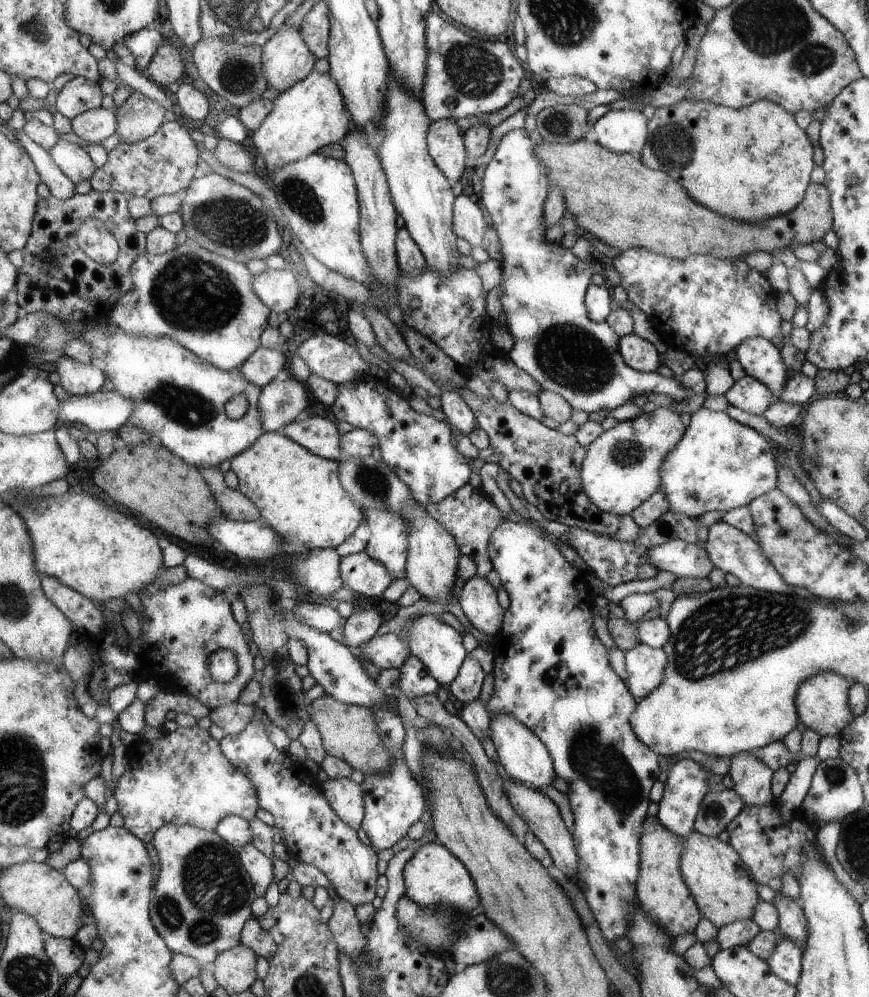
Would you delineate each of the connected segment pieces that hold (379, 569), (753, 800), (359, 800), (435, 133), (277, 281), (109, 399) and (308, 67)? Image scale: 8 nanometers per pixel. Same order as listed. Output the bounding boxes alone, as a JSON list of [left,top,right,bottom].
[[339,551,393,598],[728,751,774,805],[319,777,365,831],[427,120,466,180],[253,268,302,316],[61,391,133,434],[262,23,316,93]]

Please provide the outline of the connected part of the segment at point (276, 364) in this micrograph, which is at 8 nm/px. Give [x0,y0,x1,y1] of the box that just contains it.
[239,346,288,388]

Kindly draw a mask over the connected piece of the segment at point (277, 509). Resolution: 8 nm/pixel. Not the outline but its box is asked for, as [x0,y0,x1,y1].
[231,431,364,555]

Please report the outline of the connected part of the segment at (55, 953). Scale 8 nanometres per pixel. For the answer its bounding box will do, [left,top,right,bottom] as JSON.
[46,936,84,976]

